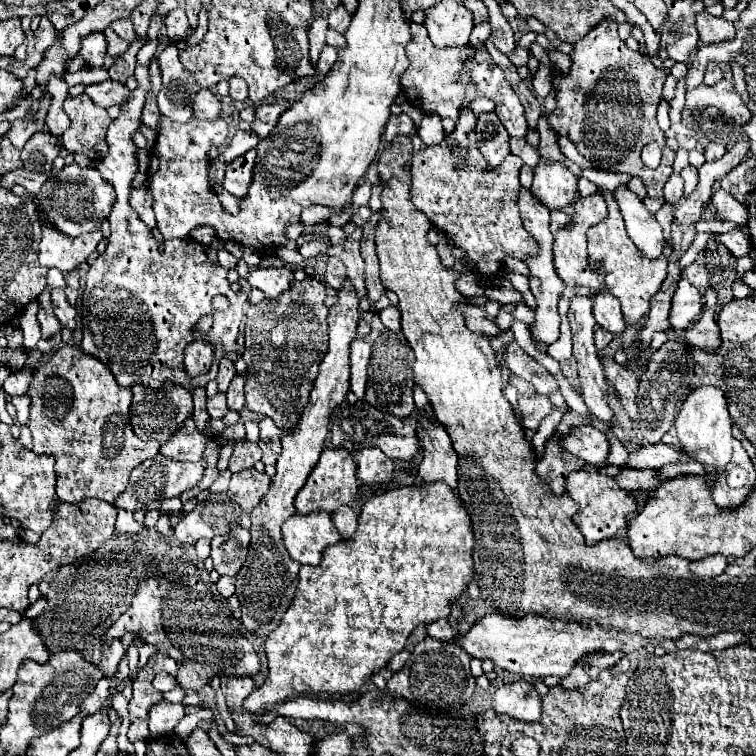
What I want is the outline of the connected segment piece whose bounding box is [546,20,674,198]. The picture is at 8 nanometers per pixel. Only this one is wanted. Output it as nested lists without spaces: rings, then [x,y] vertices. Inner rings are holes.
[[[604,20],[572,46],[570,72],[554,74],[552,78],[556,88],[556,110],[546,116],[548,124],[560,136],[570,138],[578,152],[596,168],[640,176],[648,196],[660,198],[674,162],[674,152],[666,146],[664,132],[656,122],[656,108],[662,100],[666,74],[620,40],[618,24],[614,24],[614,20]],[[648,142],[658,142],[662,146],[664,156],[658,170],[644,166],[640,160],[640,152]]]

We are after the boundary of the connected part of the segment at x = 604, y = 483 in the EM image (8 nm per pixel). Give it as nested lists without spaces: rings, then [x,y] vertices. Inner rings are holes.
[[[578,470],[572,472],[566,480],[566,494],[578,502],[578,512],[574,514],[574,524],[580,528],[586,544],[596,544],[600,540],[614,538],[626,530],[626,516],[636,512],[636,500],[630,492],[618,488],[614,478],[602,476],[596,470]]]

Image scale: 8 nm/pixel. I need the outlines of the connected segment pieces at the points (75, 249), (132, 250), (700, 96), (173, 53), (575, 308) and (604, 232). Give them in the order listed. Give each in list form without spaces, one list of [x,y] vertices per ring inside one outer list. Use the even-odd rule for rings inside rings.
[[[46,220],[42,222],[42,244],[40,244],[40,264],[46,268],[58,268],[60,272],[70,272],[78,268],[102,240],[102,232],[88,232],[78,238],[62,236],[58,228],[50,228]]]
[[[136,66],[138,88],[132,90],[130,98],[120,106],[120,116],[110,124],[106,142],[108,156],[98,164],[98,170],[106,182],[116,190],[116,202],[108,216],[112,234],[108,236],[108,248],[98,256],[86,274],[86,288],[82,294],[82,350],[86,354],[102,360],[120,386],[144,384],[150,388],[160,388],[166,380],[180,384],[188,390],[204,386],[208,380],[216,378],[218,360],[222,356],[236,358],[236,336],[244,314],[246,294],[230,290],[226,280],[226,270],[218,264],[216,250],[202,246],[192,238],[186,240],[166,240],[164,248],[158,248],[156,238],[150,228],[138,218],[138,214],[128,206],[130,184],[138,170],[136,166],[136,146],[132,144],[132,134],[140,126],[140,112],[144,106],[144,96],[150,90],[148,66]],[[216,294],[226,294],[230,298],[230,308],[226,312],[214,312],[210,300]],[[212,314],[212,330],[206,338],[194,330],[200,316]],[[192,340],[210,340],[214,344],[214,362],[206,374],[190,378],[184,370],[182,348]]]
[[[720,80],[714,86],[700,84],[686,92],[686,106],[682,110],[682,124],[694,130],[698,136],[708,138],[710,142],[722,142],[726,148],[734,146],[740,140],[742,126],[752,118],[752,112],[746,108],[730,80]]]
[[[168,44],[158,56],[162,70],[162,90],[158,94],[158,106],[164,116],[176,122],[188,122],[192,118],[192,102],[200,84],[184,70],[178,60],[180,50]]]
[[[572,298],[570,300],[570,310],[568,310],[568,320],[570,320],[570,328],[572,328],[572,336],[574,336],[574,358],[578,362],[578,380],[582,384],[582,392],[584,392],[584,402],[590,408],[590,412],[594,412],[594,416],[598,420],[602,420],[604,424],[614,424],[616,422],[616,414],[608,404],[608,386],[606,386],[606,378],[598,360],[598,352],[594,346],[594,314],[592,314],[592,300],[590,298]]]
[[[616,202],[608,206],[608,216],[588,230],[588,256],[598,256],[604,262],[606,288],[620,300],[624,320],[628,324],[636,324],[650,310],[650,298],[660,290],[666,278],[666,256],[662,254],[658,260],[646,260],[642,252],[638,252],[638,248],[626,234],[624,220]]]

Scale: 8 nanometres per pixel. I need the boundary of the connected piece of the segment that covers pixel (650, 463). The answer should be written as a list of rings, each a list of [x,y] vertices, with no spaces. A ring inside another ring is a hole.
[[[654,444],[654,446],[644,446],[636,452],[630,452],[628,456],[628,466],[630,468],[650,468],[650,470],[660,470],[666,464],[672,462],[688,462],[686,452],[678,452],[676,448],[668,444]]]

